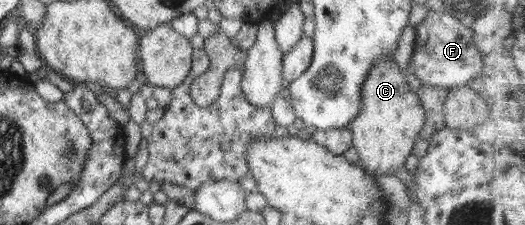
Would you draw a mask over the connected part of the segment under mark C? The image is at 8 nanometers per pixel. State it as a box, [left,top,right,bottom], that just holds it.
[347,58,425,175]

